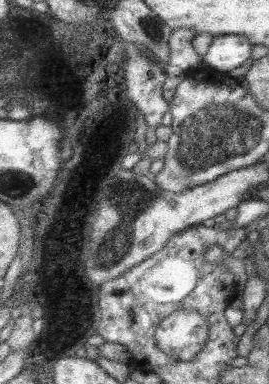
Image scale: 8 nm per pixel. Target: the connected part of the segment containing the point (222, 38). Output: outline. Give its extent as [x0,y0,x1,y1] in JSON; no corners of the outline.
[201,35,253,73]

